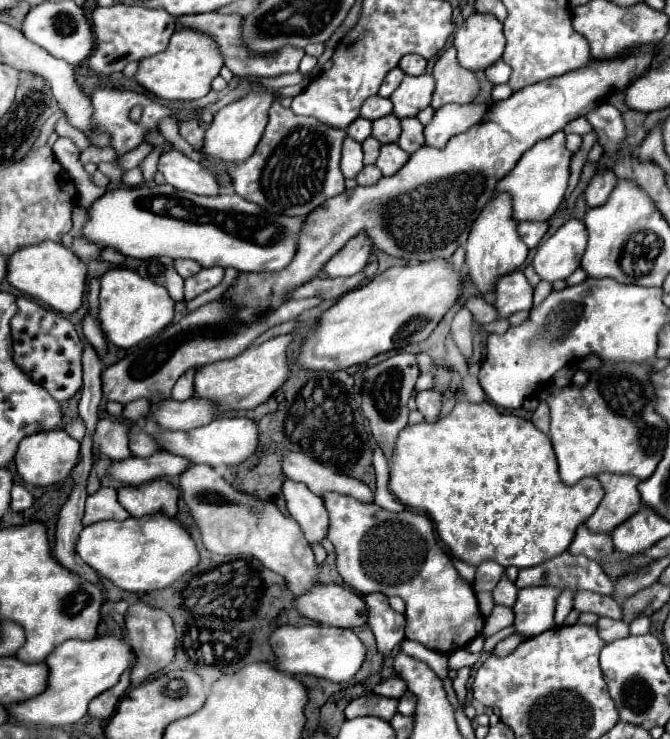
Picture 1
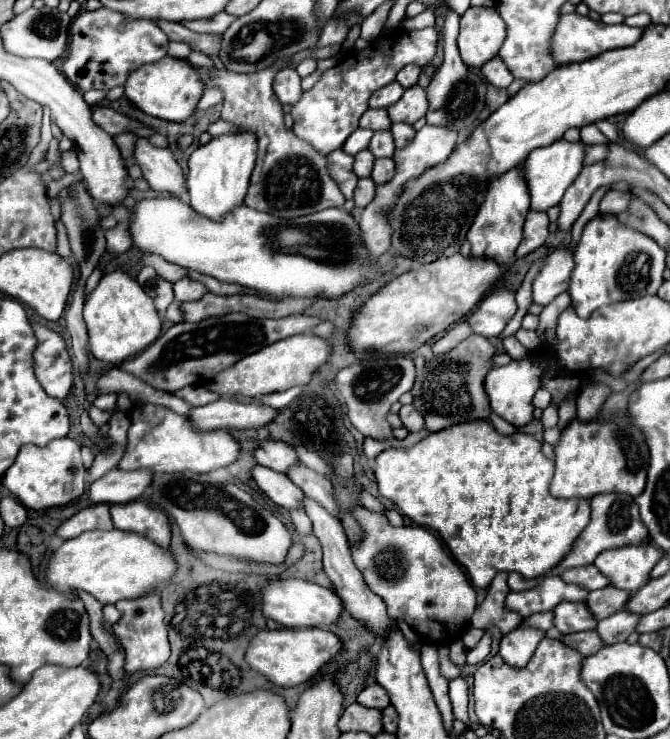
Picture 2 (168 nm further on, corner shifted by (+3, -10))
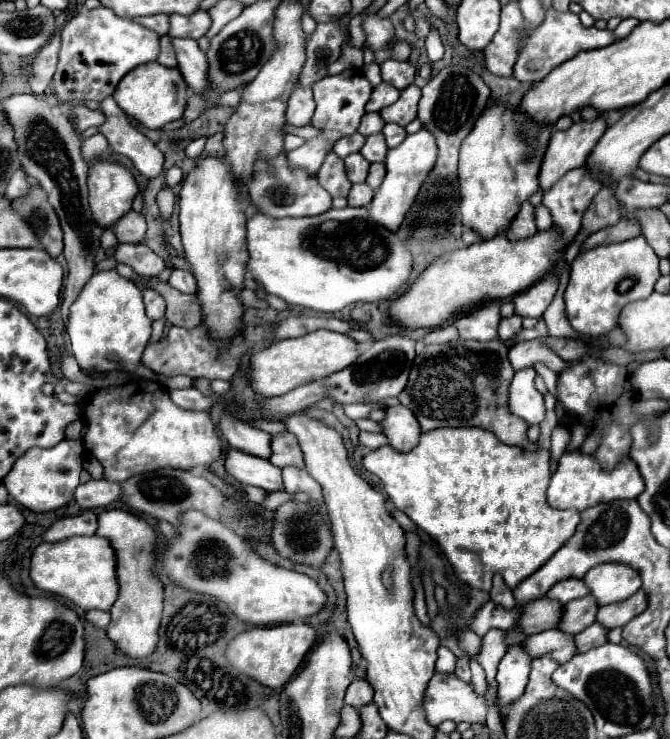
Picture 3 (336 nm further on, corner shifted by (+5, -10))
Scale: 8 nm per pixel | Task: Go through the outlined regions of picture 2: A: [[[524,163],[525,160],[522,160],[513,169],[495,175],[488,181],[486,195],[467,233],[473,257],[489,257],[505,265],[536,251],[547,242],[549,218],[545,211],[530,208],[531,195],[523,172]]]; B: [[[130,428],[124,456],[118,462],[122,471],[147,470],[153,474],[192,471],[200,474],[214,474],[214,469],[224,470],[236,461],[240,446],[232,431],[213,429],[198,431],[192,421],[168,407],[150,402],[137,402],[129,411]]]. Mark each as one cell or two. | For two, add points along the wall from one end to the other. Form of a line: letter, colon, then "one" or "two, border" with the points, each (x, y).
A: two, border (530, 208), (525, 216), (521, 238), (515, 248), (515, 257)
B: one

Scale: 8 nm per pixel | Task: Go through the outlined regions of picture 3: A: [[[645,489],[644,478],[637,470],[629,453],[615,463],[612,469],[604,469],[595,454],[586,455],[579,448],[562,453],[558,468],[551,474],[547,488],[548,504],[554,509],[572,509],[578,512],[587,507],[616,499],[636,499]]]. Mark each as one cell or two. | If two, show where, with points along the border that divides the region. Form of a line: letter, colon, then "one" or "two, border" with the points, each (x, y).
A: one

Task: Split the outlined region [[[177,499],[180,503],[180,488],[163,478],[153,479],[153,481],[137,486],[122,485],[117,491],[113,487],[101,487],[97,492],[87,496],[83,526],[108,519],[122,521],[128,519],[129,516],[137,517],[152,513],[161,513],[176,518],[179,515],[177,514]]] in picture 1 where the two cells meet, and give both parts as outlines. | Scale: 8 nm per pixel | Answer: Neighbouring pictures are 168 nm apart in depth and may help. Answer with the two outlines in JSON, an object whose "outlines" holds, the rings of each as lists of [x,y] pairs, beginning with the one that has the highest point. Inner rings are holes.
{"outlines":[[[[153,479],[142,485],[122,485],[118,490],[121,505],[130,516],[161,513],[176,518],[177,499],[180,503],[181,492],[178,486],[169,483],[167,479]]],[[[101,487],[87,496],[82,522],[83,526],[88,526],[108,519],[122,521],[129,516],[129,512],[119,501],[118,490],[113,487]]]]}

